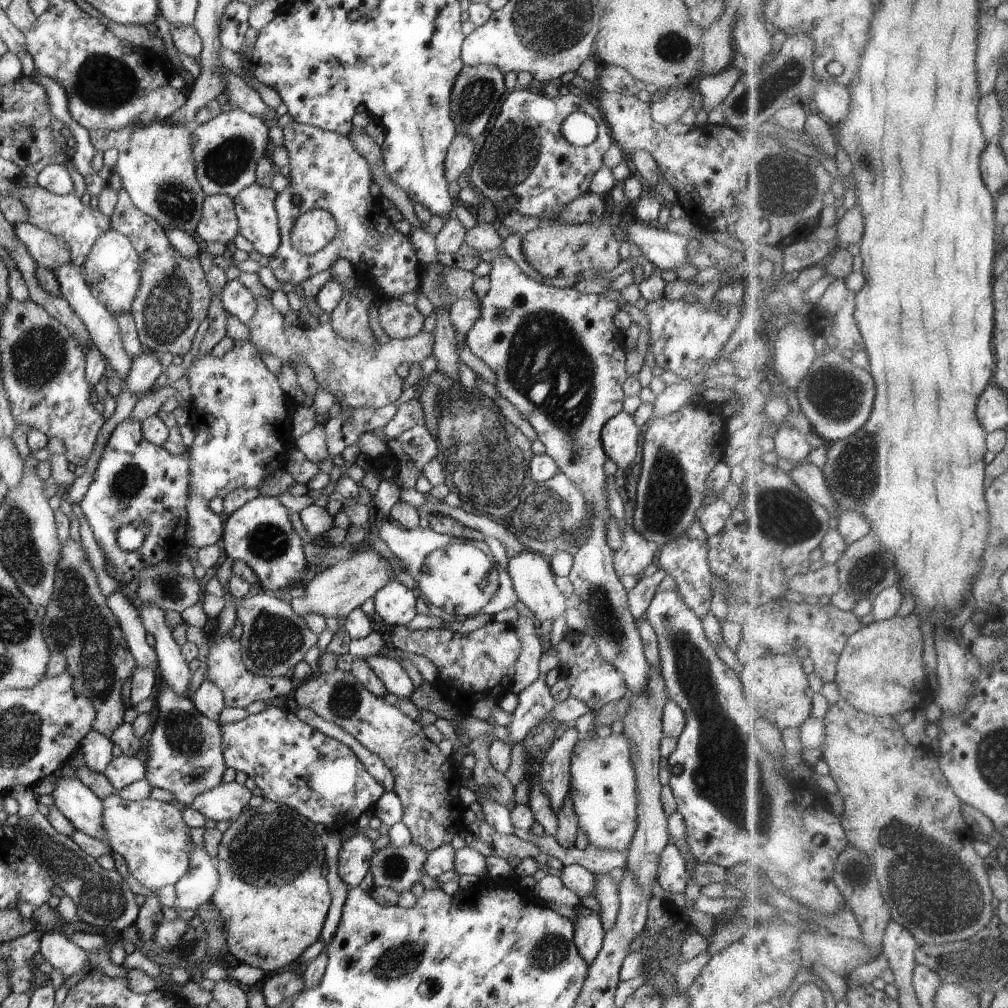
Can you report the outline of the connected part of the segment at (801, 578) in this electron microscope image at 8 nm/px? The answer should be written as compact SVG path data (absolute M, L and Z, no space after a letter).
M838 563L824 565L817 571L794 576L788 582L788 590L797 590L805 596L834 596L842 589L841 572Z

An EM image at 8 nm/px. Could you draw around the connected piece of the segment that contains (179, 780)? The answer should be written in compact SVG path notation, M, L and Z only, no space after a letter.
M160 680L159 690L153 696L158 708L158 718L156 724L153 724L152 735L150 736L149 745L142 752L144 766L146 767L145 779L150 783L152 788L160 788L164 792L170 792L174 795L176 802L190 807L194 798L212 790L223 782L223 774L227 769L222 752L222 725L212 722L207 716L200 714L190 697L182 696L175 690L172 690L164 680Z

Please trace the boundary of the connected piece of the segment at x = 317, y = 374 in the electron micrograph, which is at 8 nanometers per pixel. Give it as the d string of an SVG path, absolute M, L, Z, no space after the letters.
M256 298L258 306L256 314L247 326L252 338L252 344L260 352L278 356L284 364L292 364L302 360L312 372L319 386L330 390L335 396L335 402L346 401L350 408L369 408L377 412L382 408L395 405L404 389L403 379L396 374L396 368L402 362L420 363L428 358L433 351L433 333L420 333L406 339L392 339L385 344L362 346L350 340L340 338L330 323L319 324L312 329L309 326L298 328L286 324L286 318L270 304L269 298Z

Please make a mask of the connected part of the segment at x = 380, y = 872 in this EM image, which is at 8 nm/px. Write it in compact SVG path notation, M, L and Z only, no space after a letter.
M410 843L406 848L394 848L392 844L378 850L371 858L374 887L386 886L402 894L412 890L424 876L424 864L429 852Z

